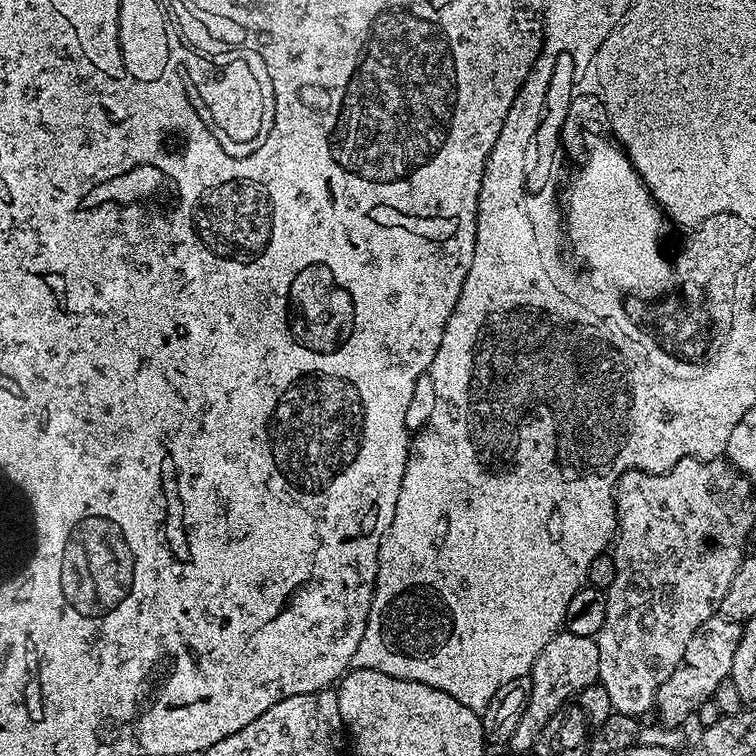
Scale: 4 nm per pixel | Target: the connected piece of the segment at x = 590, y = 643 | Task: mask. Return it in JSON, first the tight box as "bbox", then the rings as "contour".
{"bbox":[511,630,600,752],"contour":[[[566,630],[557,631],[548,645],[540,651],[538,658],[532,661],[530,669],[532,691],[528,696],[528,704],[515,727],[511,750],[528,752],[536,744],[540,731],[552,720],[552,715],[581,692],[586,686],[597,683],[600,678],[600,659],[595,639],[582,634],[570,634]]]}

